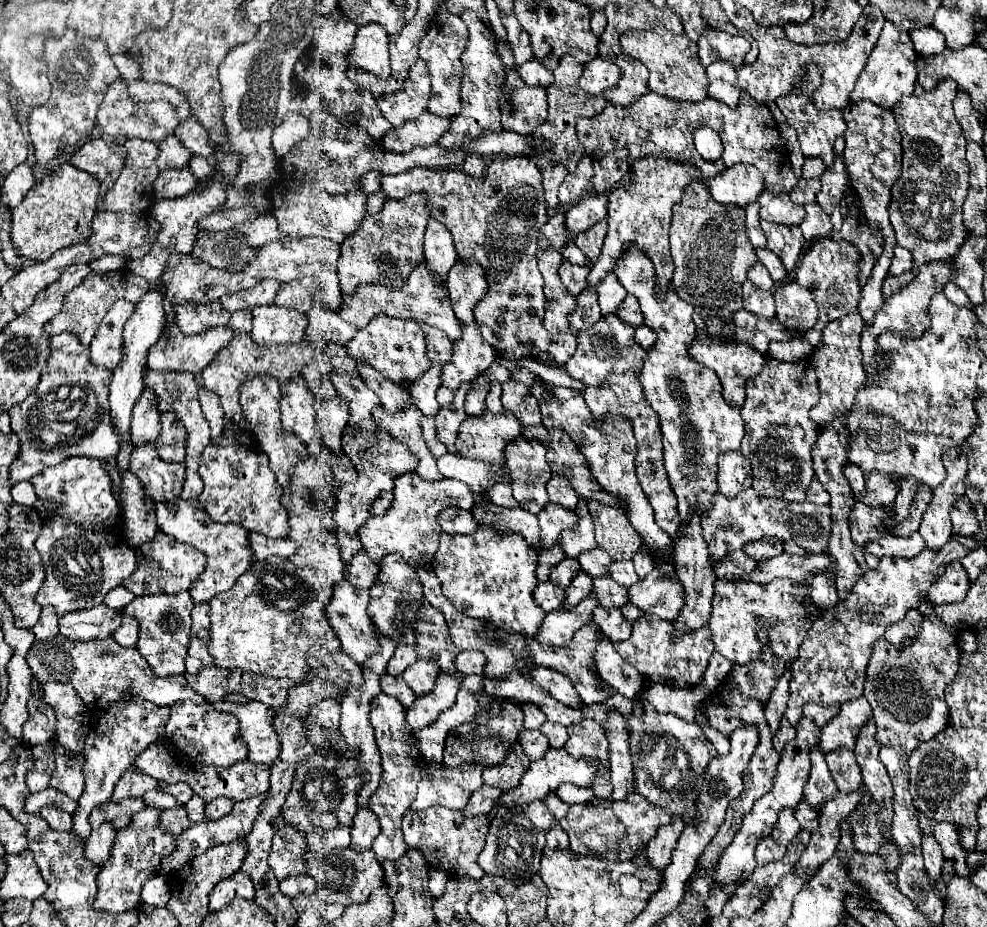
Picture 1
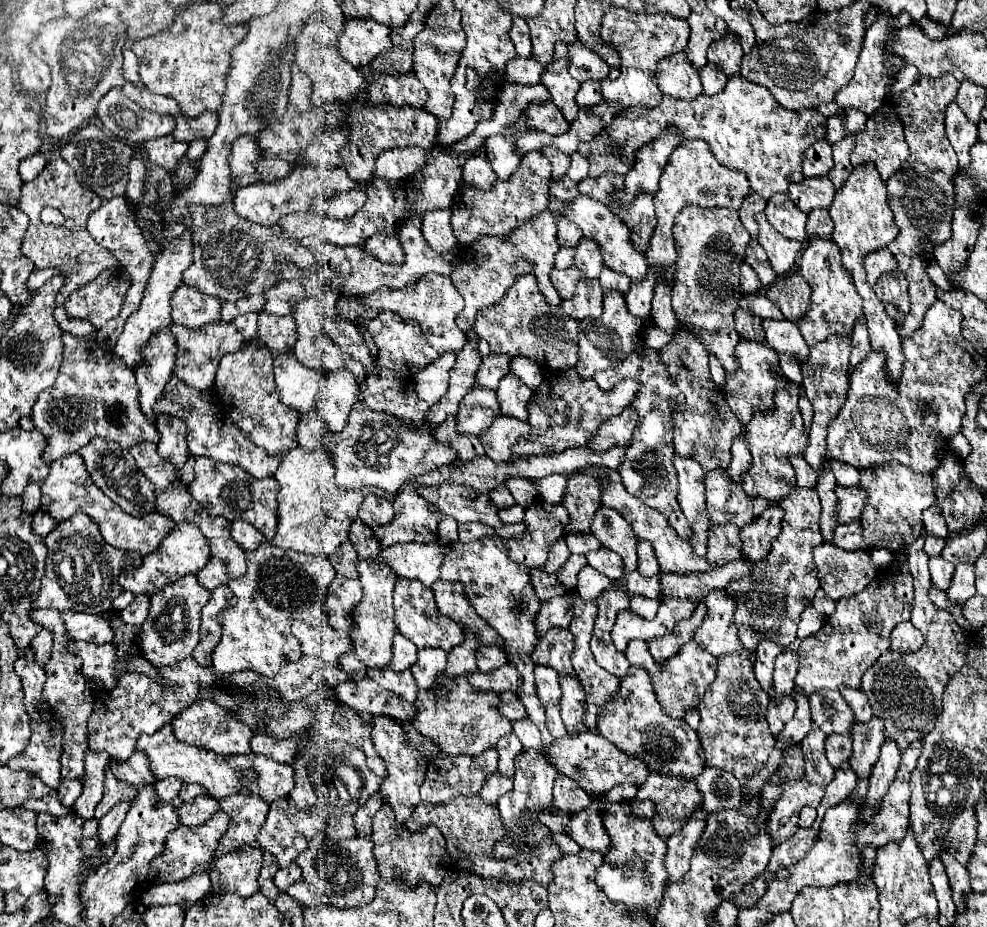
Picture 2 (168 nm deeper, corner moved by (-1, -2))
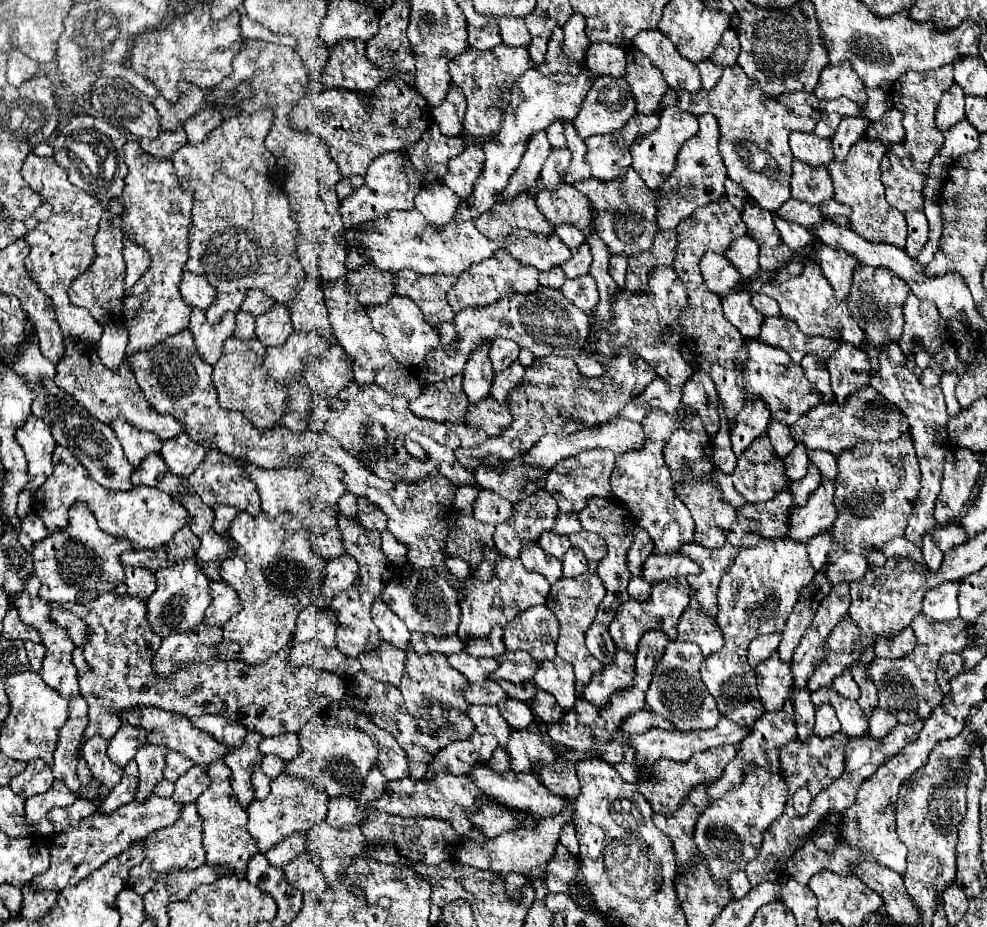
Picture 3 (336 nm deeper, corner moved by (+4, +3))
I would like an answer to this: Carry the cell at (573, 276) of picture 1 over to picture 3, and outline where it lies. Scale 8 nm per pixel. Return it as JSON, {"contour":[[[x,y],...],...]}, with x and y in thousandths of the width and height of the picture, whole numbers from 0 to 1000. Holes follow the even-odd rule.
{"contour":[[[558,288],[556,292],[546,294],[546,307],[550,307],[550,310],[568,312],[570,305],[572,305],[572,294],[568,292],[568,288]]]}

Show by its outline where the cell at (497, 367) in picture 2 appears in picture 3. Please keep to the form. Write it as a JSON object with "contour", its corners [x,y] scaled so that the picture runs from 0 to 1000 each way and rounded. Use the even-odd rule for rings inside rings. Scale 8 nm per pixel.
{"contour":[[[510,364],[499,366],[495,385],[497,385],[502,402],[506,402],[512,396],[516,396],[516,392],[524,389],[524,383],[526,383],[526,372],[524,370],[520,370],[518,366],[510,366]]]}

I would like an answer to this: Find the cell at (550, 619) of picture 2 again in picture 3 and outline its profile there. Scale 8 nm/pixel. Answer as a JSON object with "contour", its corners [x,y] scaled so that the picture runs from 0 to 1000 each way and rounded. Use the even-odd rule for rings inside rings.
{"contour":[[[552,653],[536,655],[536,659],[528,659],[516,676],[512,676],[510,694],[516,702],[534,702],[544,713],[562,709],[566,672],[560,659]]]}

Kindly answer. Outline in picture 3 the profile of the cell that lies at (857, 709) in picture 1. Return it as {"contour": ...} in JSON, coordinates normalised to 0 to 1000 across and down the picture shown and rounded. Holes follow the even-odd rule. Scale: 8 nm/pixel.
{"contour":[[[862,722],[856,724],[854,728],[850,728],[848,732],[844,732],[844,743],[850,745],[858,754],[864,754],[864,756],[870,754],[870,741],[868,741],[868,737],[862,730]]]}

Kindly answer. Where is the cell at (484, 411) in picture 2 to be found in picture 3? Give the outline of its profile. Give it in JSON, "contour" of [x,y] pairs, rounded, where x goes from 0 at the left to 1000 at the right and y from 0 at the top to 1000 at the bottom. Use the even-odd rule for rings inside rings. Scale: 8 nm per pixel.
{"contour":[[[495,370],[479,376],[471,392],[469,400],[469,420],[475,428],[475,435],[485,435],[493,428],[499,413],[499,396],[495,392]]]}

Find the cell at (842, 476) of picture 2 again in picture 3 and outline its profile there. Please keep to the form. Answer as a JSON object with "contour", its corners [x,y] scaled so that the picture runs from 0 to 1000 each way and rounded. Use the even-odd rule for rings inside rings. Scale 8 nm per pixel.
{"contour":[[[818,487],[818,491],[820,491],[820,497],[828,502],[828,506],[834,510],[834,515],[838,517],[848,515],[848,499],[844,491],[840,491],[838,487]]]}

